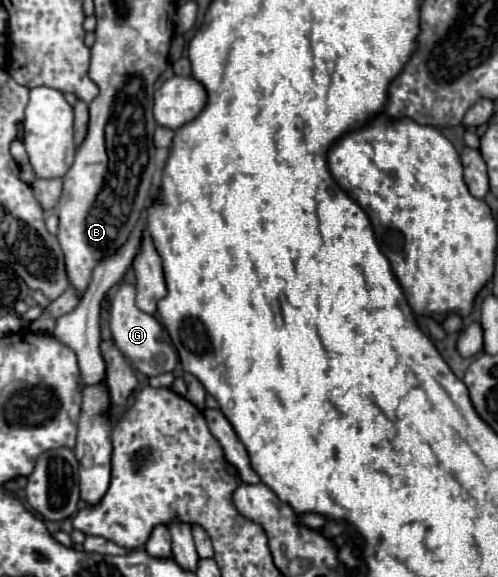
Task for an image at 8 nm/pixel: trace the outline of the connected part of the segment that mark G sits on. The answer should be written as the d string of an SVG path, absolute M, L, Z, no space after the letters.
M122 284L118 292L112 296L112 306L110 306L110 330L112 330L112 340L114 344L122 350L122 354L132 360L134 368L140 370L146 376L158 376L164 372L172 372L178 364L178 354L170 346L170 342L164 338L164 328L162 324L154 318L148 316L146 312L138 310L134 304L136 290L130 284Z

